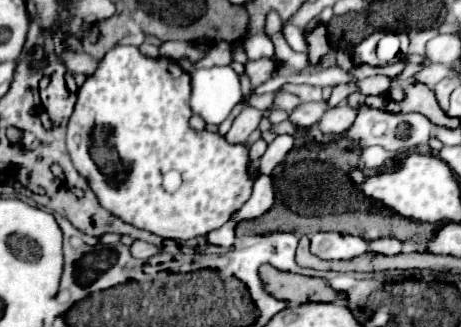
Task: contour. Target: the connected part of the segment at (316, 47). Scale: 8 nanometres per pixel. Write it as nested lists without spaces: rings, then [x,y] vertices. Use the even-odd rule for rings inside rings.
[[[317,24],[313,30],[309,30],[305,34],[305,40],[307,40],[307,46],[309,46],[309,60],[313,64],[317,64],[319,62],[319,52],[329,52],[325,24]]]

